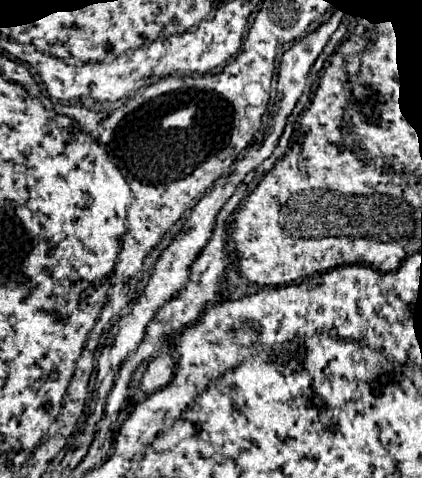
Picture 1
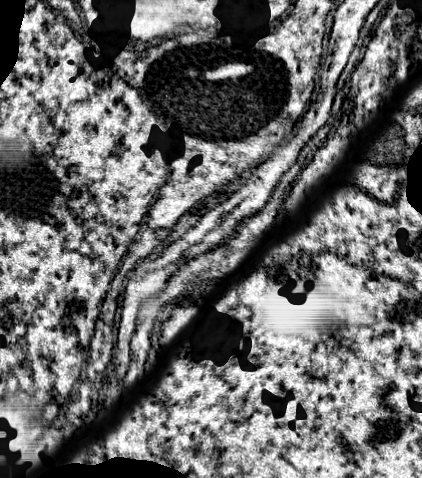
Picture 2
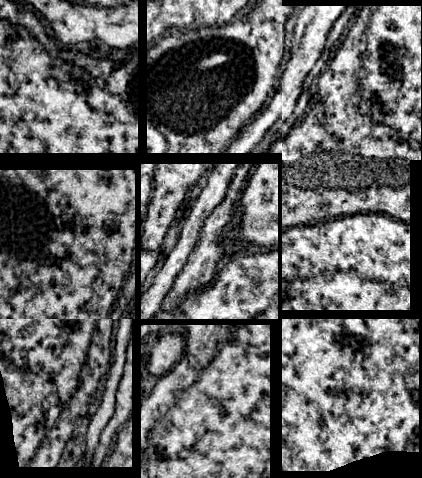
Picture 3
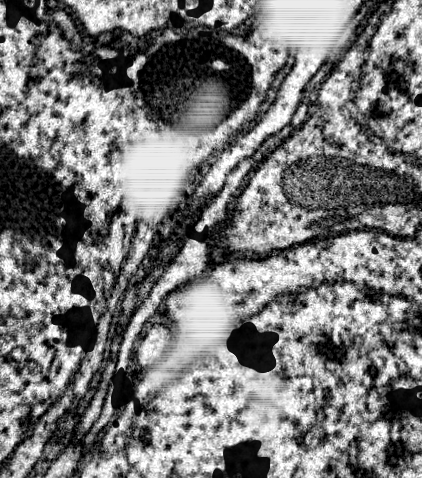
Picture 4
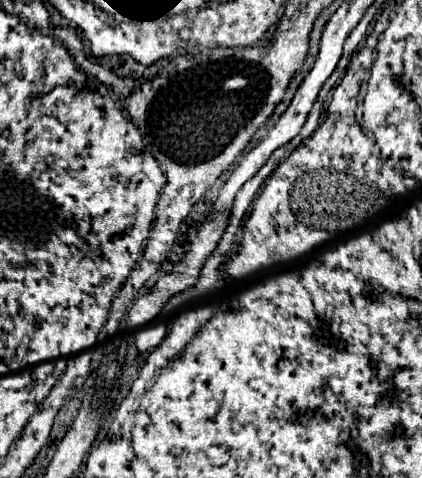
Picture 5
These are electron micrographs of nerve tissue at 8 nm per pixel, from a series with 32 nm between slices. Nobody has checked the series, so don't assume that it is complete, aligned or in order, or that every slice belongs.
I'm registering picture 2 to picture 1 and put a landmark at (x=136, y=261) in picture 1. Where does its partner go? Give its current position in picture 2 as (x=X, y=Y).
(x=177, y=214)

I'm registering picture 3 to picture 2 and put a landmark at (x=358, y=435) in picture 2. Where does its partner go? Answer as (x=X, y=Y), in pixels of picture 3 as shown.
(x=398, y=445)

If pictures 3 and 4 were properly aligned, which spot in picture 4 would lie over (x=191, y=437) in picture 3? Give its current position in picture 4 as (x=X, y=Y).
(x=175, y=427)

